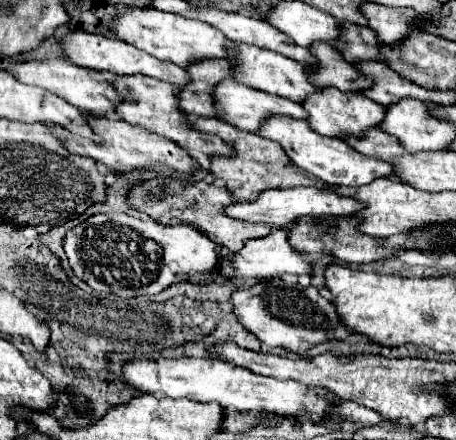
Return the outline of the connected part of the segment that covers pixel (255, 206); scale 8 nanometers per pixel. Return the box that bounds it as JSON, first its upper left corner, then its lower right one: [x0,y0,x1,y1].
[223,187,363,227]

